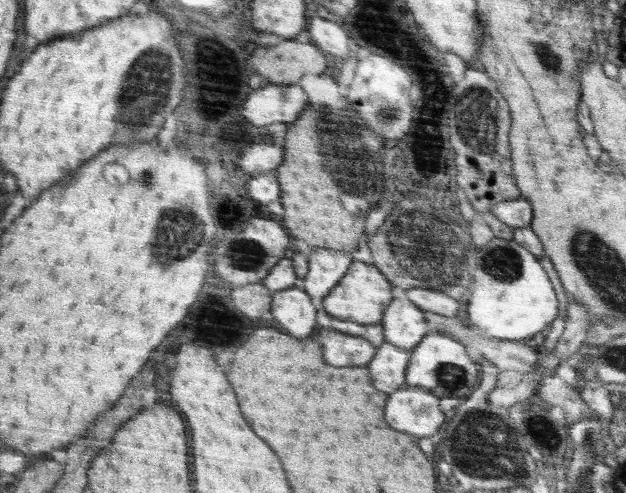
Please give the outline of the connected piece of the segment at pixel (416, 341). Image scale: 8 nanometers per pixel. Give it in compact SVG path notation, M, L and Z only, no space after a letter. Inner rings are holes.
M393 299L380 320L385 342L397 348L412 350L419 347L430 333L425 313L409 299Z

